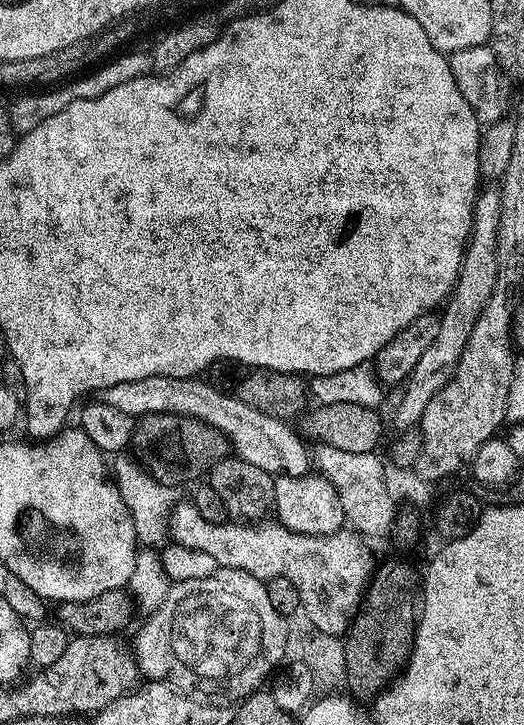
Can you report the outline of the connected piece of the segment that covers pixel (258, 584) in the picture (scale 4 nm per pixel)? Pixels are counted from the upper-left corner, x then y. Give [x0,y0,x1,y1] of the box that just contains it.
[134,568,289,706]

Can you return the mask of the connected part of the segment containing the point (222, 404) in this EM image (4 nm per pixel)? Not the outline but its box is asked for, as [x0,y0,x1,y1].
[98,376,310,476]

